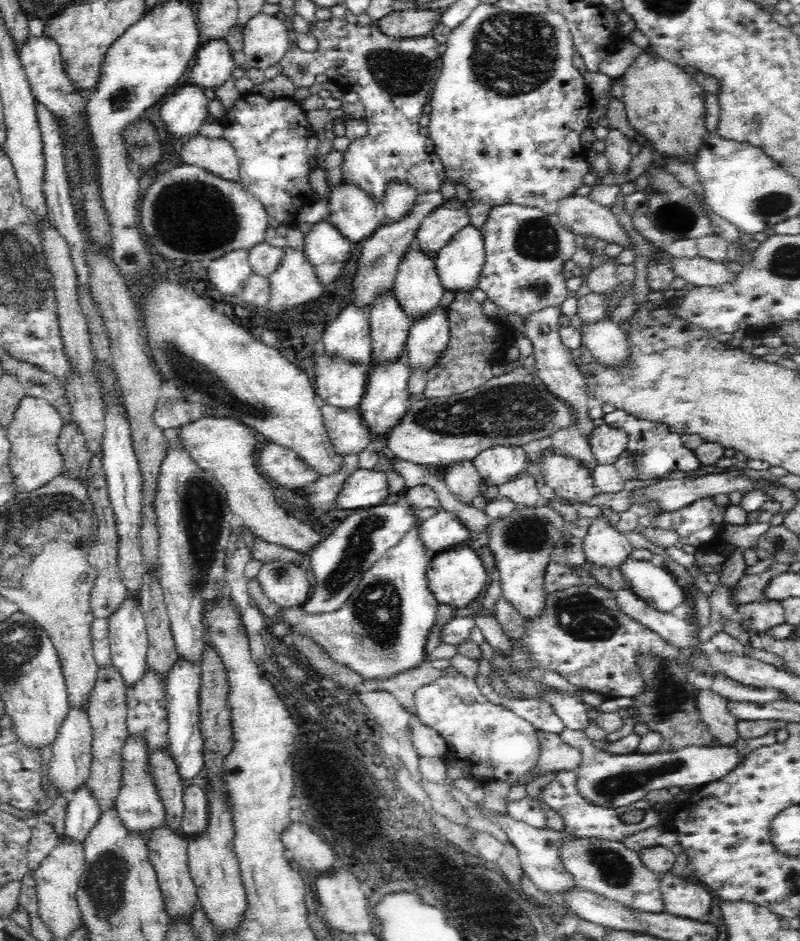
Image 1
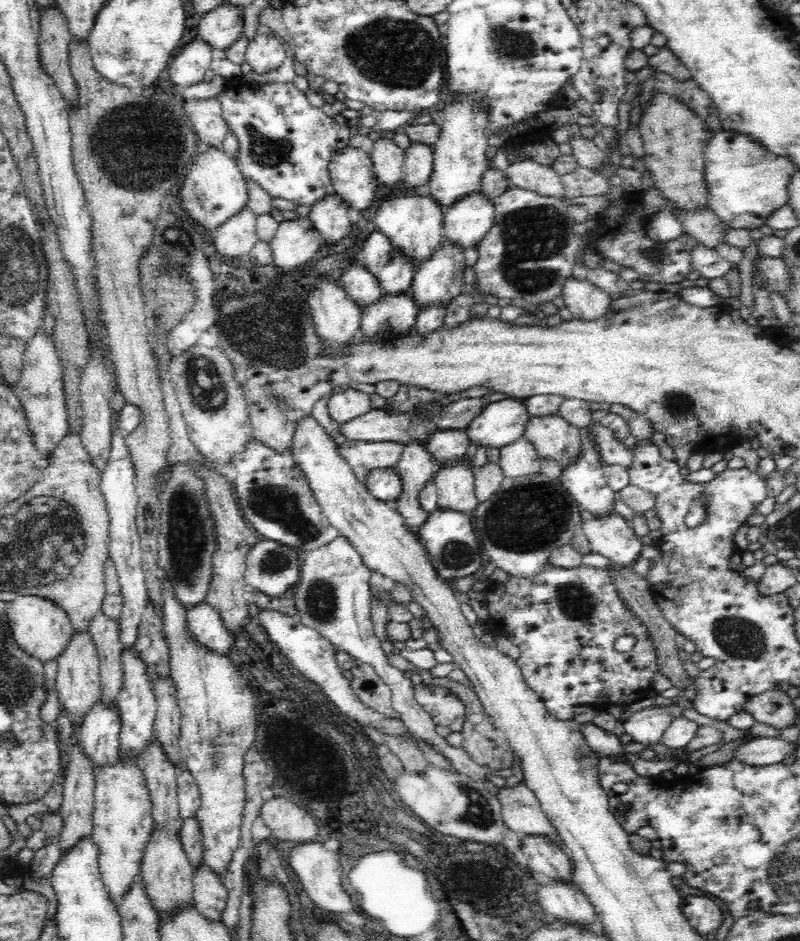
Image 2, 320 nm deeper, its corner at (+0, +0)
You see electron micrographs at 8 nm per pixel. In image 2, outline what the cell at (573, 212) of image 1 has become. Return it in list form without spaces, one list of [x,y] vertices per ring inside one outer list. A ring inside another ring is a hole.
[[[532,159],[514,161],[505,169],[509,182],[514,187],[534,191],[542,196],[566,200],[561,174],[553,167],[542,166]]]

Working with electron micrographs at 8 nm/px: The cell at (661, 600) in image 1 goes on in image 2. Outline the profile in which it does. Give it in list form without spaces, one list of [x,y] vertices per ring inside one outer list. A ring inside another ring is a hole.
[[[614,514],[581,522],[593,552],[598,552],[620,568],[632,568],[642,550],[641,538],[622,516]]]

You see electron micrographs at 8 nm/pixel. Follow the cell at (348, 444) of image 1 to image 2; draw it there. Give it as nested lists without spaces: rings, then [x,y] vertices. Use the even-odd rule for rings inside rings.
[[[354,388],[335,390],[327,401],[329,415],[340,425],[347,424],[353,418],[361,417],[372,410],[372,400],[364,392]]]

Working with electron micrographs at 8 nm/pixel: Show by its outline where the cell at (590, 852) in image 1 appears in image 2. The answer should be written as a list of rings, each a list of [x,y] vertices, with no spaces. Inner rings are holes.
[[[520,783],[513,788],[499,789],[497,799],[500,801],[501,815],[508,829],[518,833],[521,837],[527,834],[542,835],[560,847],[564,854],[572,856],[569,848],[561,843],[559,834],[541,809],[537,796],[528,789],[525,783]]]

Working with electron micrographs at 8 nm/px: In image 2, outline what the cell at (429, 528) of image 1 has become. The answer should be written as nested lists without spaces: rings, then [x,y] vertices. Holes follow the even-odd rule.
[[[467,455],[438,467],[433,481],[438,491],[438,507],[453,513],[468,514],[478,508],[474,495],[473,461]]]

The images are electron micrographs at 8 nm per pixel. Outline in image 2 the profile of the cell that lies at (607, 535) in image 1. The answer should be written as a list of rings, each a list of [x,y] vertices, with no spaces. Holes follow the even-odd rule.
[[[582,427],[579,430],[579,442],[581,442],[581,447],[578,458],[573,462],[573,465],[564,468],[559,479],[564,487],[568,489],[568,492],[572,494],[581,509],[592,513],[594,518],[614,514],[615,493],[608,485],[606,475],[604,475],[603,462],[600,460],[600,451],[592,443],[588,427]]]

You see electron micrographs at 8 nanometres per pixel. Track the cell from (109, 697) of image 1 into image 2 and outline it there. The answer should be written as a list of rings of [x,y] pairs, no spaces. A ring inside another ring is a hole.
[[[100,610],[88,628],[100,659],[101,700],[105,706],[117,706],[116,700],[123,688],[123,648],[118,622],[119,619],[110,619]]]

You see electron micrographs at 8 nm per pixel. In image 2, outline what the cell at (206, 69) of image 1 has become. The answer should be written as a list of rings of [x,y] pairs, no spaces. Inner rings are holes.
[[[226,1],[202,17],[198,26],[197,36],[200,37],[200,40],[206,41],[212,50],[216,48],[216,50],[224,52],[233,42],[236,42],[240,38],[240,35],[243,35],[243,16],[244,9],[242,7]]]

